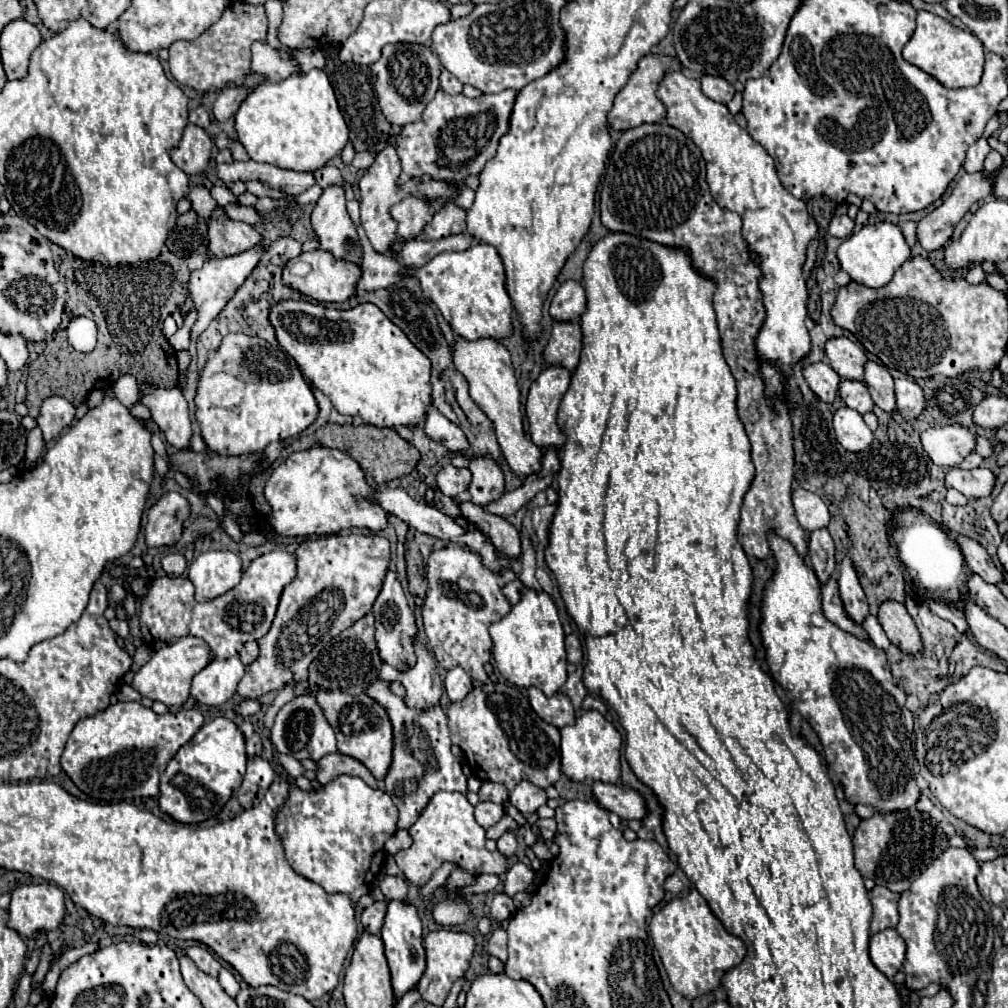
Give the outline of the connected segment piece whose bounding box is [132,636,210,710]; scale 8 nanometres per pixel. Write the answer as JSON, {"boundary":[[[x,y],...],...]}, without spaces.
{"boundary":[[[184,636],[178,642],[164,646],[152,654],[152,658],[136,672],[132,680],[132,688],[136,688],[142,696],[162,702],[168,708],[182,708],[182,704],[188,700],[190,682],[196,672],[200,672],[210,662],[210,648],[204,640],[194,636]]]}

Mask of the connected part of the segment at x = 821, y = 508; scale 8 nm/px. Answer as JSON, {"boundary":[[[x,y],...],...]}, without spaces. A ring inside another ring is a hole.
{"boundary":[[[796,488],[792,492],[792,506],[794,506],[800,526],[808,532],[818,530],[818,528],[826,528],[830,522],[828,506],[814,492],[808,492],[804,488]]]}

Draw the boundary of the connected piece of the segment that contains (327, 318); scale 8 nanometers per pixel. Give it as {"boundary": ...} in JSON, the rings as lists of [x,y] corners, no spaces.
{"boundary":[[[284,300],[270,310],[270,322],[276,328],[278,342],[298,362],[304,378],[324,392],[340,414],[360,416],[364,424],[372,424],[376,428],[410,428],[424,424],[426,408],[432,404],[430,360],[398,326],[394,326],[394,322],[382,314],[382,310],[378,310],[378,306],[358,304],[350,310],[340,310],[310,304],[306,300]]]}

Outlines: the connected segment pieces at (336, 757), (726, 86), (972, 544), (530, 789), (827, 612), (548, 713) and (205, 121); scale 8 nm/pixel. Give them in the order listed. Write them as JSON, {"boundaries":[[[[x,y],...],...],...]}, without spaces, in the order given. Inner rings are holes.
{"boundaries":[[[[338,752],[326,754],[326,758],[320,758],[316,764],[318,764],[316,780],[320,784],[328,784],[330,780],[334,780],[340,774],[350,774],[350,776],[362,778],[372,788],[378,786],[376,784],[376,778],[370,774],[370,770],[362,762],[358,762],[356,758],[350,758],[346,754],[338,754]]],[[[702,76],[702,92],[714,100],[714,102],[720,102],[720,104],[728,104],[734,96],[734,86],[730,82],[726,82],[724,78],[718,78],[718,76]]],[[[956,534],[954,538],[956,538],[956,542],[958,542],[958,546],[964,554],[964,560],[966,560],[966,564],[972,572],[980,574],[990,584],[996,584],[996,582],[1002,580],[1002,572],[994,566],[994,562],[990,560],[986,548],[978,540],[962,536],[962,534]]],[[[518,782],[518,786],[512,790],[510,794],[510,802],[522,812],[522,814],[530,814],[536,812],[540,806],[544,806],[548,800],[546,792],[538,786],[534,786],[532,782]]],[[[830,578],[830,582],[820,586],[820,594],[822,594],[822,612],[830,622],[834,622],[842,630],[846,630],[846,632],[850,632],[850,634],[854,634],[862,640],[868,640],[868,634],[864,632],[864,628],[860,624],[852,622],[848,618],[848,614],[844,612],[842,600],[840,600],[840,594],[838,594],[838,584],[836,584],[834,578]]],[[[530,686],[528,688],[528,700],[534,708],[534,712],[550,722],[552,726],[556,728],[564,728],[564,726],[570,726],[574,724],[576,720],[576,714],[574,714],[574,708],[572,708],[572,702],[566,694],[562,692],[556,692],[554,696],[544,696],[536,686]]],[[[198,106],[196,109],[190,111],[188,120],[199,127],[206,129],[211,124],[211,119],[203,106]]]]}

